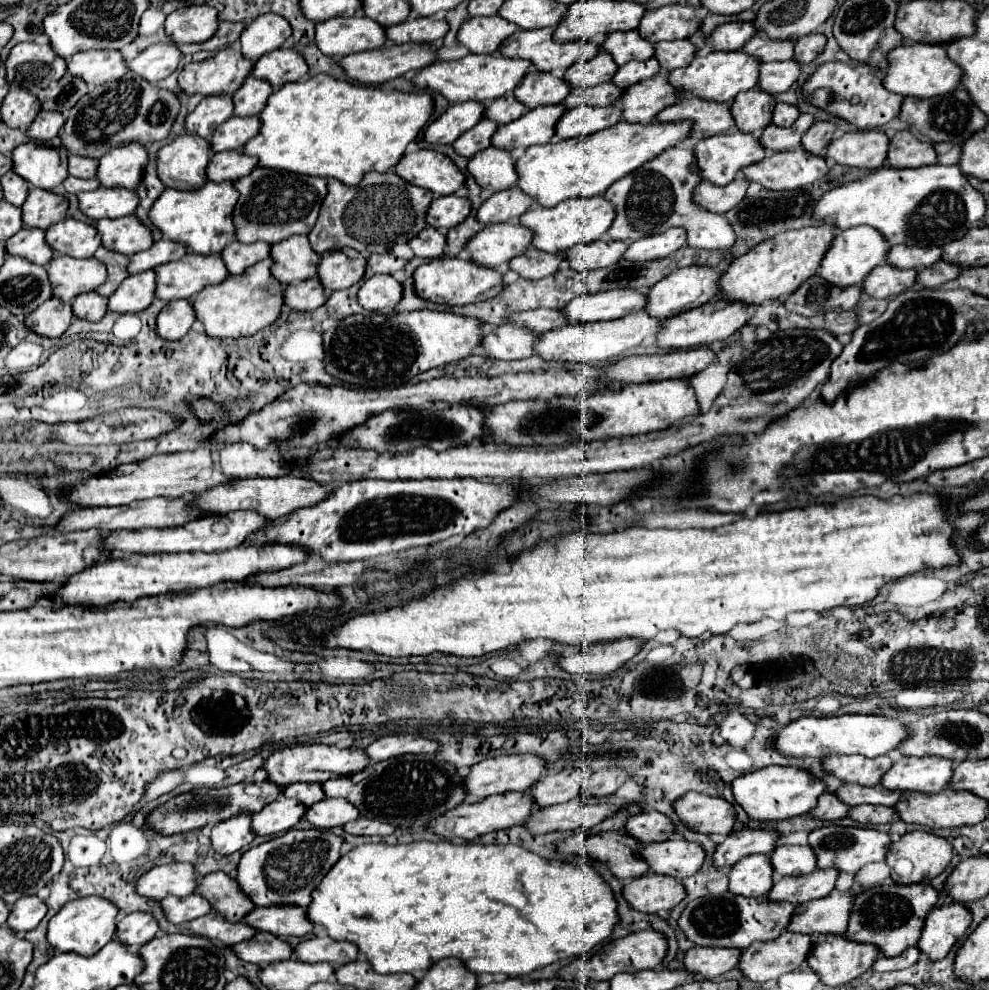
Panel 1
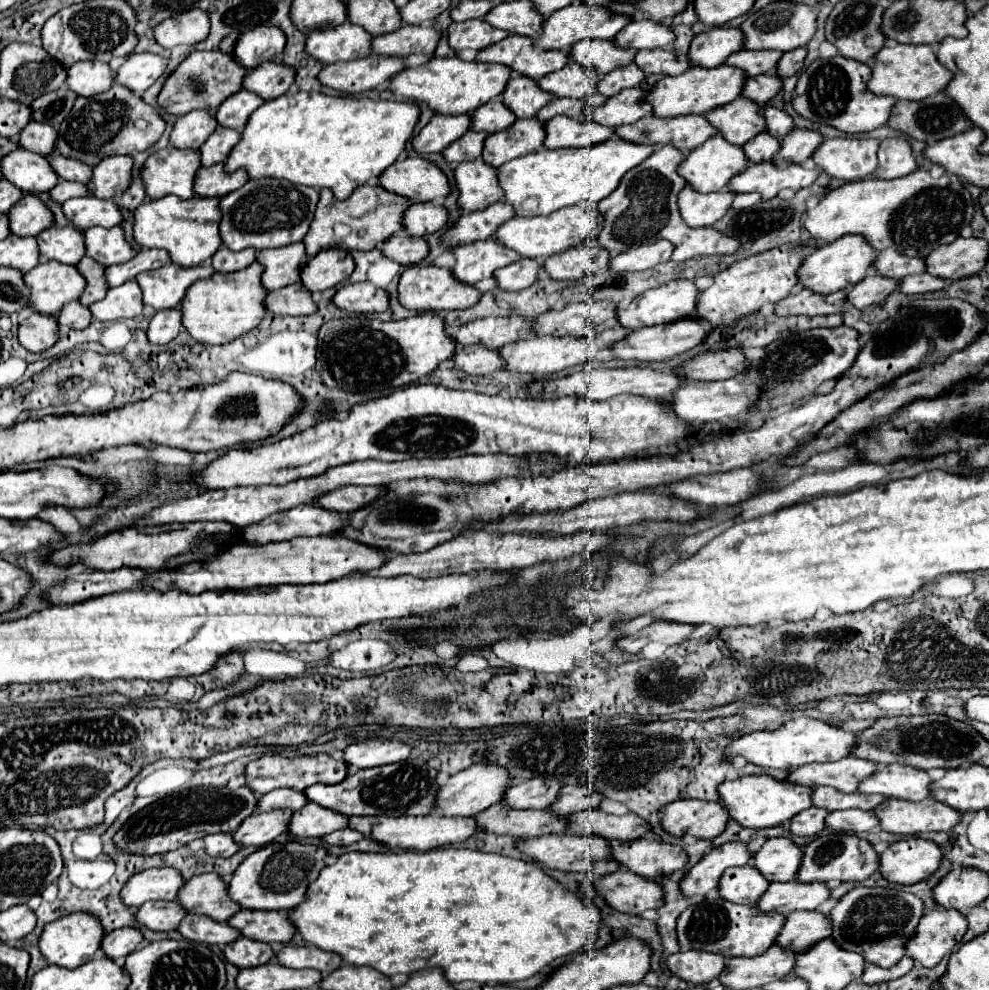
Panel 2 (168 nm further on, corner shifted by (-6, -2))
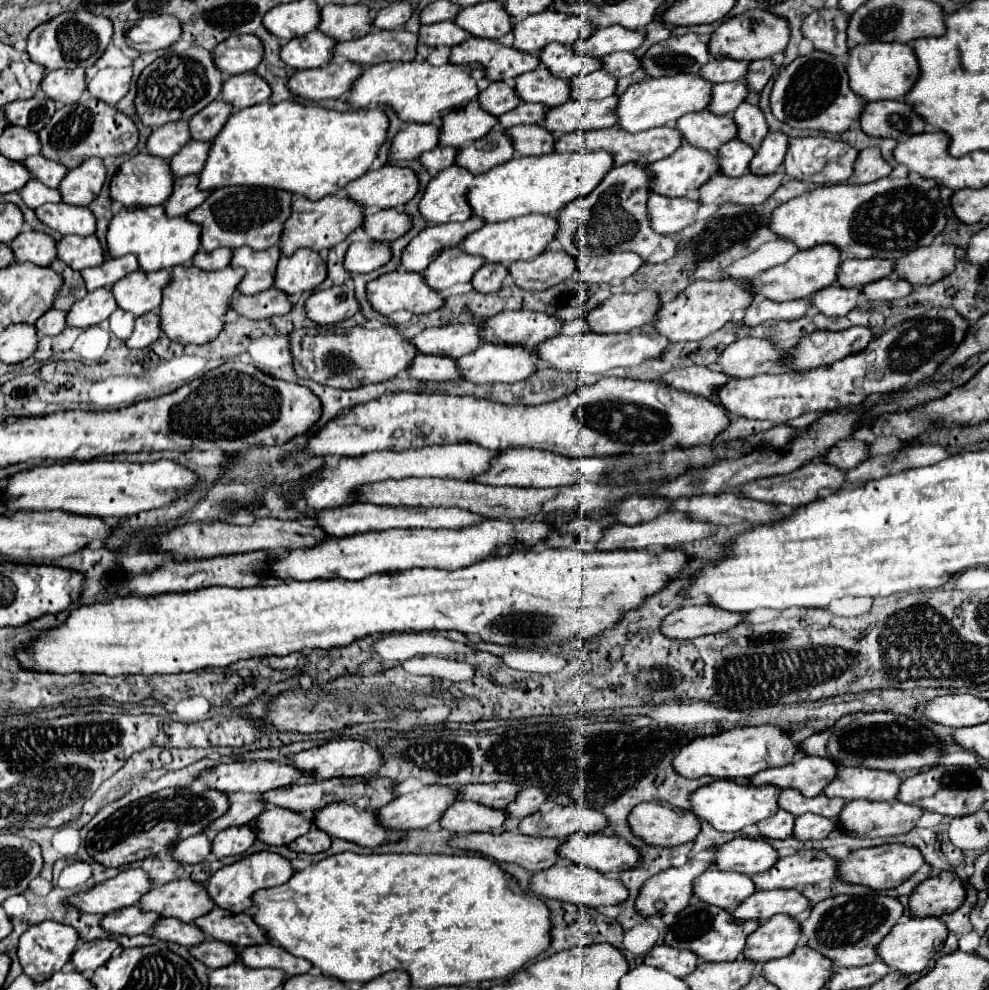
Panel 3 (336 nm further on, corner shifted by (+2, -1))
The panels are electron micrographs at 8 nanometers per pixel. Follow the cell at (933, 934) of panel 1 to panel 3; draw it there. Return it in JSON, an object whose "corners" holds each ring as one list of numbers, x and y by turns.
{"corners":[[910,918,904,924,896,924,888,932,888,936,876,946,876,954,886,966,890,966,902,974,922,972,928,966,930,958,944,946,946,934,948,934,946,930,948,928,944,926,944,922,940,918]]}

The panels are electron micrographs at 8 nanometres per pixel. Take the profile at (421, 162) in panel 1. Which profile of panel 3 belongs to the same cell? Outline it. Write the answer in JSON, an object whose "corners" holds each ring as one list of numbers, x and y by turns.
{"corners":[[386,164,344,186,346,198,364,208,398,208,418,192,418,178,410,168]]}

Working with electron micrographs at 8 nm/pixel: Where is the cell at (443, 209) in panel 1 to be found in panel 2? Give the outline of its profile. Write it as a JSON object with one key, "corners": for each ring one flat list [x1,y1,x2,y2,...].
{"corners":[[414,203,404,213,404,225,408,235,426,237,430,233,442,231,448,225,448,209,440,203]]}

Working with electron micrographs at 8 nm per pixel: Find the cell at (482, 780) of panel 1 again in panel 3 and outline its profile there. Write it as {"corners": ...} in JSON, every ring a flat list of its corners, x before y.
{"corners":[[432,784,420,788,418,792,398,796,394,802,388,802,386,806,378,808,376,818,386,830,422,830,428,824,438,822,440,814,444,814,452,800,456,800,452,788]]}

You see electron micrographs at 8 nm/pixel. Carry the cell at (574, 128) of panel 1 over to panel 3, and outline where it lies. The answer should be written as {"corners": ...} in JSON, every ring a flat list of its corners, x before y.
{"corners":[[536,124,512,126,506,128,504,134,512,140,512,146,520,156,542,156,554,152,554,134,540,130]]}

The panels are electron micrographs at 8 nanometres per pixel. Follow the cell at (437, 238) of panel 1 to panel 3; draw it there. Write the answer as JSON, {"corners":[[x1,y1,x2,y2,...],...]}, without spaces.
{"corners":[[362,240,352,242,346,256,344,256,344,268,350,274,368,274,380,266,384,266,390,260,390,248,382,242]]}

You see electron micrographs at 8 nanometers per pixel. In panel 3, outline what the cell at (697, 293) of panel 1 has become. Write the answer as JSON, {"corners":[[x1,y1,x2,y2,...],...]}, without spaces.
{"corners":[[642,290,638,294,616,294,596,306,584,320,588,330,594,334,620,334,644,324,652,324,652,318,656,318,656,306,660,306,660,298,658,294,652,294,652,290]]}

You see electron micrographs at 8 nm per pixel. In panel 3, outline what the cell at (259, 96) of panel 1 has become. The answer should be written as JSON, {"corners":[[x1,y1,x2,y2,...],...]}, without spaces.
{"corners":[[224,100,212,102,212,106,200,110,190,118,188,122,190,138,200,142,210,142,220,132,220,126,224,126,230,112,232,112,232,106,228,106]]}

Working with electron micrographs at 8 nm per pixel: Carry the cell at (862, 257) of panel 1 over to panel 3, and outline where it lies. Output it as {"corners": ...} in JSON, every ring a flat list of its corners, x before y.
{"corners":[[816,246,812,250,796,252,788,262,762,272,760,276,752,278,748,284,750,284,752,294,764,296,774,302,800,300,800,298,808,298,808,296,816,294,818,290,836,282,838,266,840,266,840,250,836,250,834,246]]}

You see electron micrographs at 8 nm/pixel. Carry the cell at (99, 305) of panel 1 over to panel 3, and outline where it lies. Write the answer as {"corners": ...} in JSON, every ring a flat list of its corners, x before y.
{"corners":[[48,310,40,316,40,320,34,324,38,336,56,336,66,328,66,312,62,310]]}

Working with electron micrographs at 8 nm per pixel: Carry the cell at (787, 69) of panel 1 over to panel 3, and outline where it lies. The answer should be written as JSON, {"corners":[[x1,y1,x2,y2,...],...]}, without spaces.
{"corners":[[744,81,716,84,712,88,708,110,712,114,732,114,748,95,749,90]]}

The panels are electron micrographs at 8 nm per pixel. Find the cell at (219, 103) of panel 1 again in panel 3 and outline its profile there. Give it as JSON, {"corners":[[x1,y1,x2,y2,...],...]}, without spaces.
{"corners":[[172,122,168,126,152,130,146,142,146,152,168,160,186,142,188,142,188,122]]}

